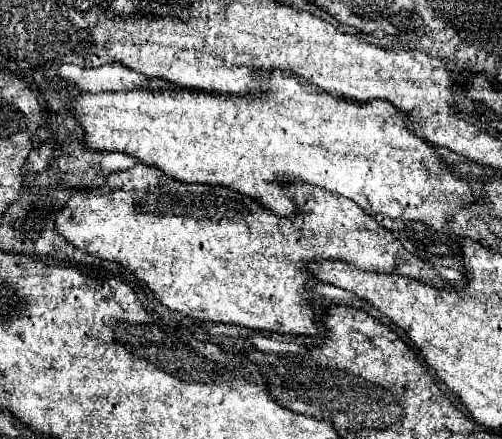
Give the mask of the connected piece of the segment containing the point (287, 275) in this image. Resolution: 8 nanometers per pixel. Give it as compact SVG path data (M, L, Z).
M134 166L124 172L112 172L104 184L82 190L72 196L55 217L56 232L74 248L90 256L116 262L140 278L160 304L170 310L188 314L196 320L240 324L252 330L272 330L278 334L316 336L318 326L314 312L304 296L312 276L306 270L310 260L344 260L360 270L400 274L420 282L444 288L444 278L428 264L410 254L386 228L370 218L356 202L322 190L314 184L294 180L283 182L285 193L294 200L298 214L294 220L280 218L248 196L226 190L222 186L182 184L166 178L152 166Z

